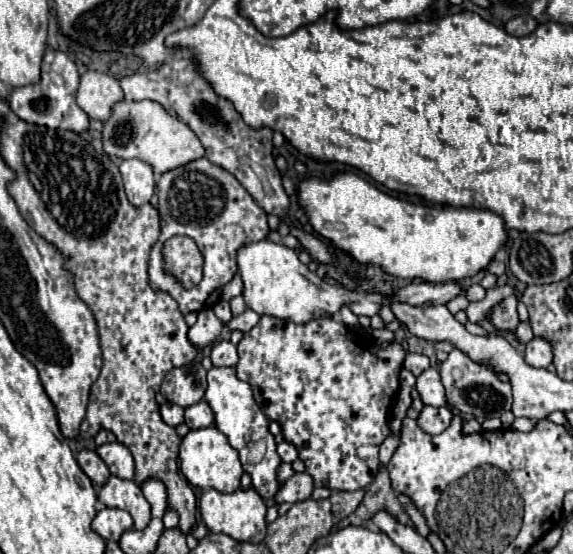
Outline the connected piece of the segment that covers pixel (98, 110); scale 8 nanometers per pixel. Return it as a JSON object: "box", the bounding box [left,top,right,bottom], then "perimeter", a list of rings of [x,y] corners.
{"box":[76,72,124,120],"perimeter":[[[86,72],[80,76],[80,88],[76,94],[78,106],[94,120],[110,118],[110,110],[124,98],[118,80],[102,72]]]}

